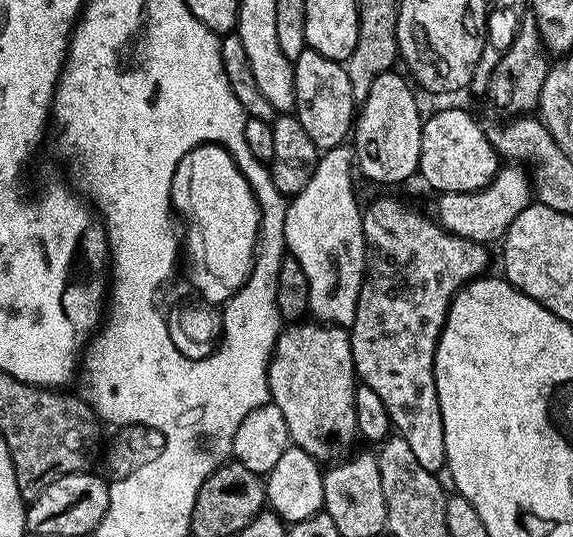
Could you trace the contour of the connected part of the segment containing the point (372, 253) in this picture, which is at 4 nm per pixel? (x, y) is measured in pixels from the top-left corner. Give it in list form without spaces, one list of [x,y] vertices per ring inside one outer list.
[[[384,197],[381,201],[376,201],[372,206],[365,208],[362,213],[364,219],[364,282],[358,295],[358,311],[354,315],[354,323],[350,326],[350,336],[352,338],[352,358],[356,368],[356,376],[370,391],[375,391],[386,403],[386,411],[390,411],[390,419],[395,432],[406,443],[410,443],[410,451],[418,458],[418,464],[426,467],[426,471],[439,474],[448,464],[446,455],[446,435],[442,427],[442,415],[440,414],[440,404],[438,403],[438,391],[436,390],[436,380],[434,379],[434,359],[436,358],[436,348],[438,339],[444,330],[444,324],[448,318],[448,305],[452,302],[452,296],[461,287],[467,285],[469,281],[475,281],[477,277],[485,272],[488,265],[488,253],[483,244],[470,239],[462,239],[458,235],[448,233],[440,226],[440,222],[431,216],[423,217],[420,213],[415,213],[408,205],[403,205],[400,201],[395,201],[392,197]]]

